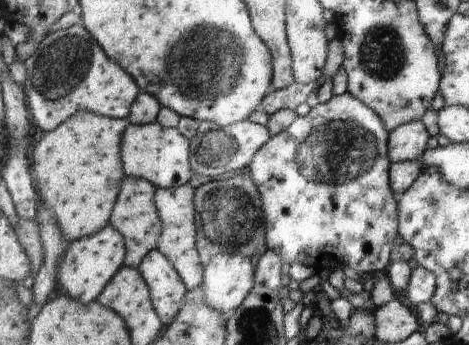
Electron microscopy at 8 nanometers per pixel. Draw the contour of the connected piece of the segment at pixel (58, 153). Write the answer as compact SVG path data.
M77 111L56 130L43 132L41 139L35 140L31 165L35 190L52 209L66 241L89 238L109 225L110 211L124 179L120 152L122 133L128 122Z

